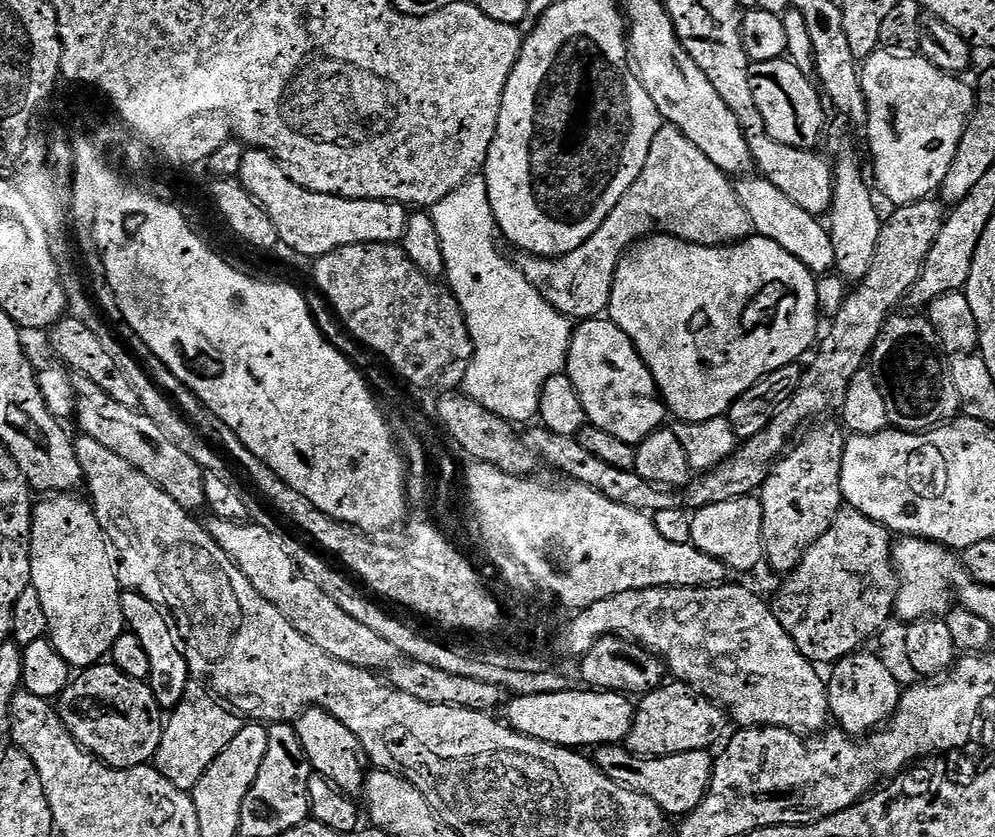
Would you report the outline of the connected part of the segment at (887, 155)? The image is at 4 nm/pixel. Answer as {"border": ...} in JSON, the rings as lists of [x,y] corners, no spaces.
{"border":[[[877,50],[875,54],[869,56],[863,61],[860,69],[860,81],[862,82],[862,90],[866,94],[866,106],[868,107],[867,129],[870,130],[870,148],[872,150],[872,168],[870,164],[870,172],[876,175],[875,187],[880,187],[879,195],[892,203],[892,206],[901,204],[913,204],[919,200],[927,200],[933,194],[939,193],[942,182],[946,178],[946,174],[950,170],[950,162],[954,162],[956,151],[958,150],[958,142],[962,142],[962,134],[968,125],[968,119],[972,116],[972,110],[976,107],[976,93],[973,85],[963,84],[959,75],[951,72],[943,72],[938,70],[938,66],[934,66],[923,54],[897,54],[887,50]]]}

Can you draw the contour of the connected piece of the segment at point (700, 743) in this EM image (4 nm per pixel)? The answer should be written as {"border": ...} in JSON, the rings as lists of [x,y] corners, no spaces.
{"border":[[[665,682],[654,691],[643,693],[639,700],[635,705],[636,717],[626,741],[626,747],[636,756],[708,752],[725,739],[724,731],[730,725],[729,713],[723,704],[712,700],[691,684]]]}

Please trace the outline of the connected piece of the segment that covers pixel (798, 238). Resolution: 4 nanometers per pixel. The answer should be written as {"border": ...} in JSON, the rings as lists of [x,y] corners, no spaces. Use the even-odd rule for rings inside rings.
{"border":[[[748,174],[735,181],[734,187],[738,194],[738,202],[742,202],[742,210],[750,214],[755,235],[770,238],[770,242],[778,242],[786,254],[794,254],[802,266],[812,271],[813,276],[823,278],[829,271],[835,269],[836,259],[834,258],[834,242],[831,231],[820,225],[821,221],[811,216],[802,206],[794,206],[778,186],[764,179],[759,174]]]}

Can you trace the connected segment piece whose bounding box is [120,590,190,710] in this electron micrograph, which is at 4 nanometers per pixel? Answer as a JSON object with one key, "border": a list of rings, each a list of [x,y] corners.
{"border":[[[121,591],[120,605],[125,625],[141,640],[146,655],[150,658],[150,674],[146,683],[152,687],[154,698],[165,710],[176,708],[178,702],[182,702],[182,694],[186,694],[186,686],[190,683],[190,673],[181,641],[169,617],[157,604],[142,598],[142,594],[137,592]]]}

